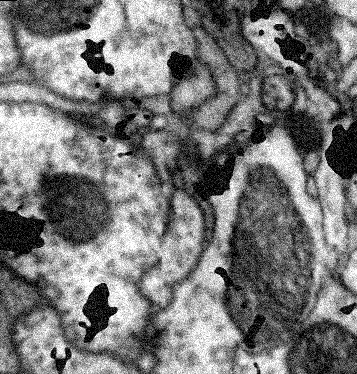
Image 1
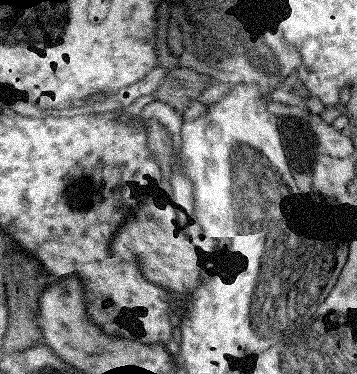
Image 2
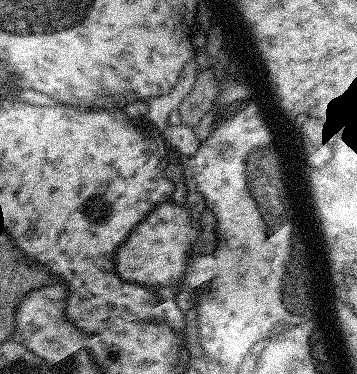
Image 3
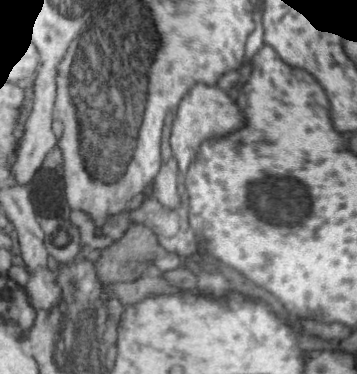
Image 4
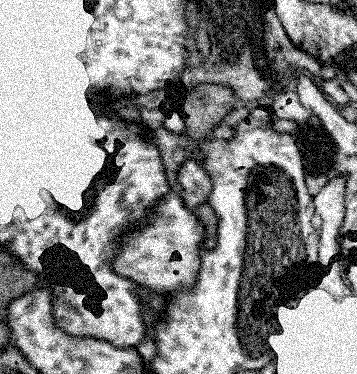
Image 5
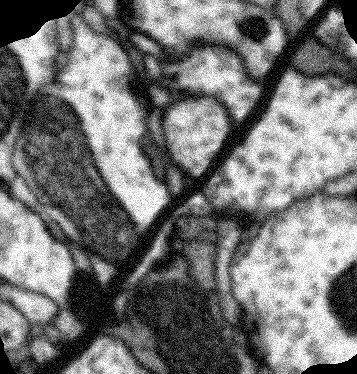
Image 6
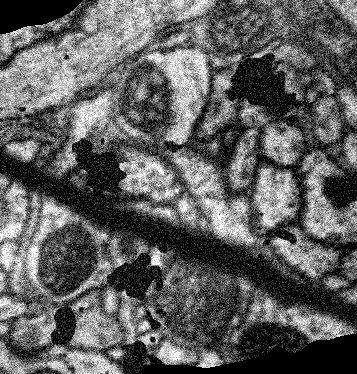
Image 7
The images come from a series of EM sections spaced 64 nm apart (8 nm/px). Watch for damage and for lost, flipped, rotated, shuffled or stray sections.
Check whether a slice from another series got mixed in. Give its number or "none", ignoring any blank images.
7

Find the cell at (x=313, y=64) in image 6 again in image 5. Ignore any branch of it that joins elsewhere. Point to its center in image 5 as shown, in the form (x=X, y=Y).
(x=2, y=279)

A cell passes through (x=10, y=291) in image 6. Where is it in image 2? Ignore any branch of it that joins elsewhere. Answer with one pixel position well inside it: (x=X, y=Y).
(x=335, y=144)

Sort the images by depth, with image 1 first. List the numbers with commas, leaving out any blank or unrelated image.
1, 4, 5, 2, 3, 6

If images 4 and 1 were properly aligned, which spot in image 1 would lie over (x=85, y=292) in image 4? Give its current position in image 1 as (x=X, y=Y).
(x=235, y=50)

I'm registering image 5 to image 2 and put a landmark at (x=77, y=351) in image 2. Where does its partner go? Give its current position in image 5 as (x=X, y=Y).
(x=42, y=347)

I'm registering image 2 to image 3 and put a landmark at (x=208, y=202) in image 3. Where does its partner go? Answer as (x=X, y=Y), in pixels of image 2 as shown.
(x=193, y=207)

